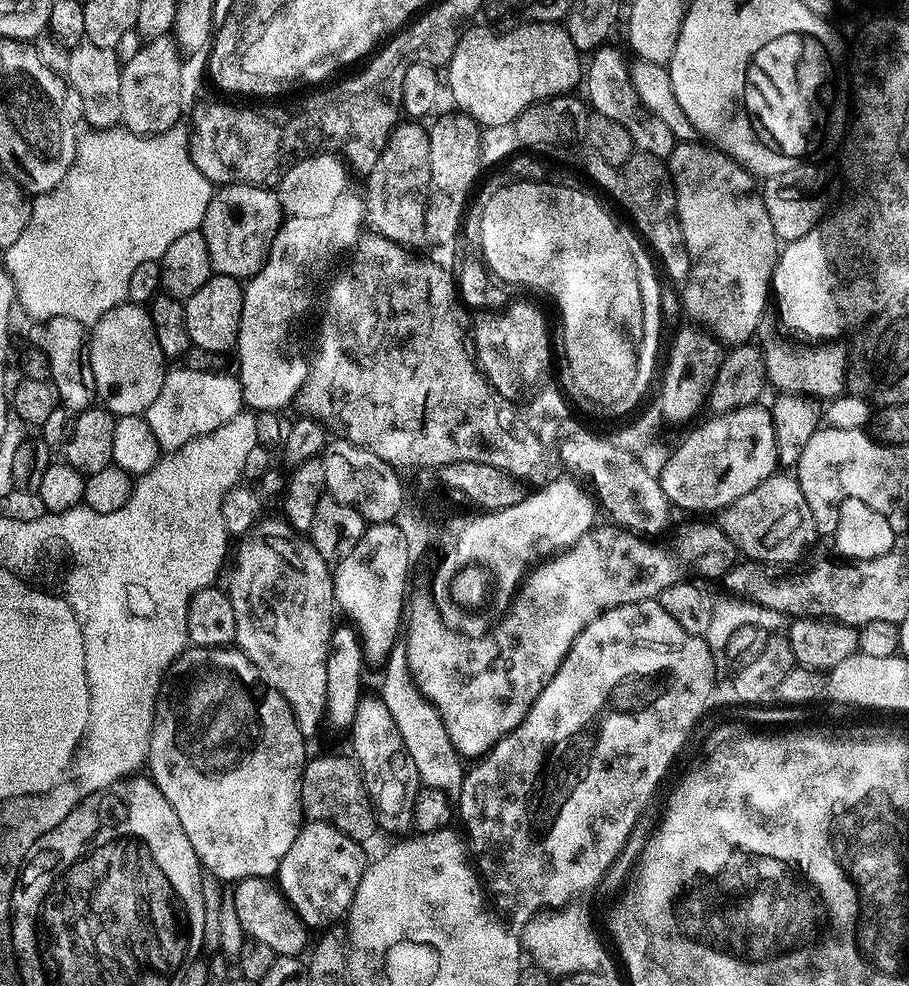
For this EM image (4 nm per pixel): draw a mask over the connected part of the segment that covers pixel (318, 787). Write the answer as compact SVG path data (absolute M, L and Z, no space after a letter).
M347 755L315 756L304 765L300 787L301 813L309 821L326 822L342 830L350 838L368 842L368 839L378 832L376 812L372 809L372 799L364 788L364 775L361 774L355 759Z

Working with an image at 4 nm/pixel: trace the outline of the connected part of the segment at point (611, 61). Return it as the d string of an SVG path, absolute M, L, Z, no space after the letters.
M601 46L591 53L589 62L586 64L586 84L588 80L587 103L592 112L606 114L614 122L620 123L630 134L637 150L646 154L654 154L666 158L671 152L675 152L678 143L674 134L666 127L666 122L658 118L653 112L640 101L638 94L632 85L632 73L629 61L624 61L624 56L616 48Z

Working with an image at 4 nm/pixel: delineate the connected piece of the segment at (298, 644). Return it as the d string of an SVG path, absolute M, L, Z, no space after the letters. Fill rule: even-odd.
M262 526L252 528L239 541L239 544L241 543L240 549L237 552L235 549L236 569L232 572L232 581L226 584L226 591L234 608L234 622L236 623L235 647L243 652L244 657L260 671L260 677L264 679L265 684L269 684L274 690L278 690L278 694L282 694L282 698L292 707L292 713L298 722L298 730L301 735L305 738L311 738L315 734L320 720L322 724L325 719L328 707L328 699L326 698L326 662L328 661L328 650L332 643L332 633L334 631L332 616L328 613L328 604L330 608L330 564L329 561L322 558L322 554L318 554L318 550L313 546L311 539L299 538L294 534L289 535L279 536L274 529L262 528Z

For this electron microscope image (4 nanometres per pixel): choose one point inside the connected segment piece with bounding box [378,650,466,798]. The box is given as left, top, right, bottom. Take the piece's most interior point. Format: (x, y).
(439, 765)

